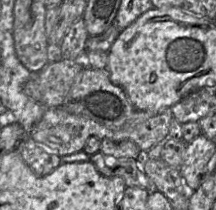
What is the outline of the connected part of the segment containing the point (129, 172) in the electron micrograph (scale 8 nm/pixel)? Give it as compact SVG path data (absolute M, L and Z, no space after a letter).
M97 152L90 155L89 161L94 164L97 171L106 177L121 177L126 187L141 187L149 193L157 191L153 183L142 170L141 160L133 158L114 158Z

